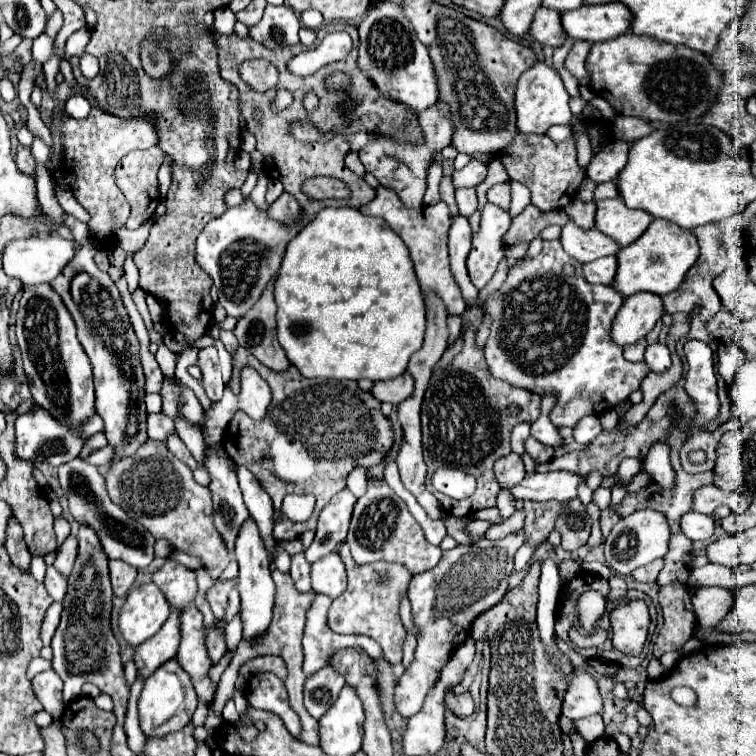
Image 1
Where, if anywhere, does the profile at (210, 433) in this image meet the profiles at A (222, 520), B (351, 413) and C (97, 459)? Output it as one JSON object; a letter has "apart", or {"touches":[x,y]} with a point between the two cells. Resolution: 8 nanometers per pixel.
{"A":{"touches":[215,447]},"B":{"touches":[227,425]},"C":"apart"}

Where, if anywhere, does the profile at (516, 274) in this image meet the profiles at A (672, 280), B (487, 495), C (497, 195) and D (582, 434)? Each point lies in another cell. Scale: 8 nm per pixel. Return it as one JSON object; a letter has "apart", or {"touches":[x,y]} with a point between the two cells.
{"A":{"touches":[617,291]},"B":{"touches":[510,383]},"C":"apart","D":{"touches":[584,416]}}

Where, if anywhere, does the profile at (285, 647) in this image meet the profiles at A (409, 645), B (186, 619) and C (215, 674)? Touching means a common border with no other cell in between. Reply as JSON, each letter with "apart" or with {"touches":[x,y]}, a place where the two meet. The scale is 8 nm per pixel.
{"A":"apart","B":{"touches":[213,696]},"C":{"touches":[225,669]}}

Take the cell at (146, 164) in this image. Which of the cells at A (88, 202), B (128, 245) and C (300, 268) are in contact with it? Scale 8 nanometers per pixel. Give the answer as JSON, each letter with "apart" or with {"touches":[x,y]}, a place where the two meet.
{"A":{"touches":[118,186]},"B":{"touches":[138,227]},"C":"apart"}

